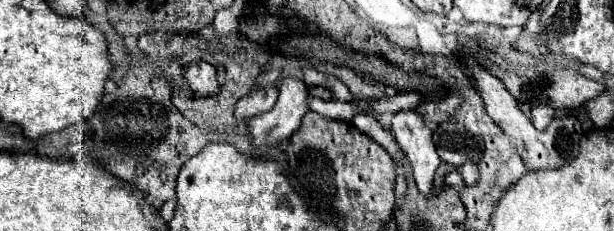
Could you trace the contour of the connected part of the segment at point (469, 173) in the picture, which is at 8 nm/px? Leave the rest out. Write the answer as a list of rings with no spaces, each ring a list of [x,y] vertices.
[[[465,162],[465,164],[459,168],[459,172],[463,174],[463,180],[465,180],[467,186],[475,186],[475,184],[477,184],[477,180],[479,180],[479,168],[477,168],[477,164]]]

